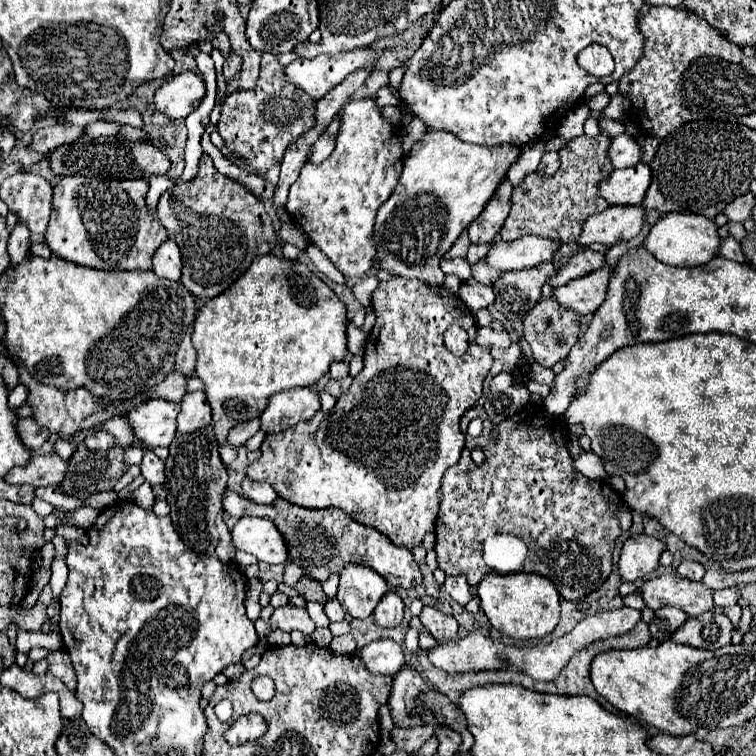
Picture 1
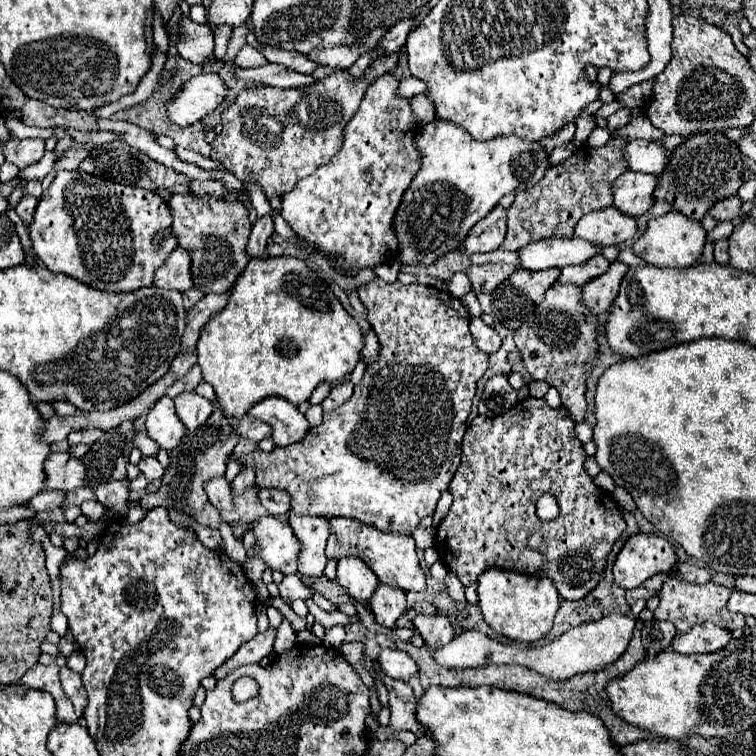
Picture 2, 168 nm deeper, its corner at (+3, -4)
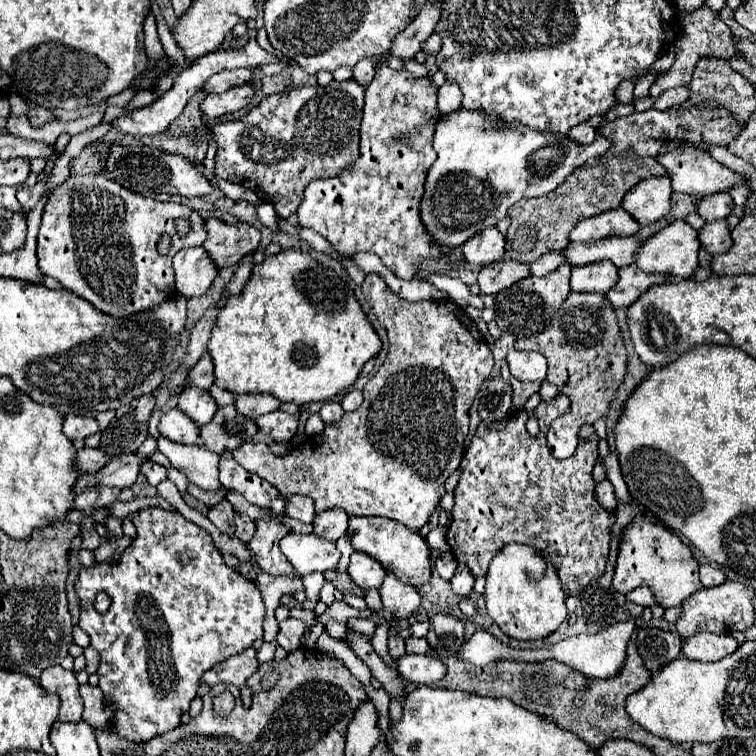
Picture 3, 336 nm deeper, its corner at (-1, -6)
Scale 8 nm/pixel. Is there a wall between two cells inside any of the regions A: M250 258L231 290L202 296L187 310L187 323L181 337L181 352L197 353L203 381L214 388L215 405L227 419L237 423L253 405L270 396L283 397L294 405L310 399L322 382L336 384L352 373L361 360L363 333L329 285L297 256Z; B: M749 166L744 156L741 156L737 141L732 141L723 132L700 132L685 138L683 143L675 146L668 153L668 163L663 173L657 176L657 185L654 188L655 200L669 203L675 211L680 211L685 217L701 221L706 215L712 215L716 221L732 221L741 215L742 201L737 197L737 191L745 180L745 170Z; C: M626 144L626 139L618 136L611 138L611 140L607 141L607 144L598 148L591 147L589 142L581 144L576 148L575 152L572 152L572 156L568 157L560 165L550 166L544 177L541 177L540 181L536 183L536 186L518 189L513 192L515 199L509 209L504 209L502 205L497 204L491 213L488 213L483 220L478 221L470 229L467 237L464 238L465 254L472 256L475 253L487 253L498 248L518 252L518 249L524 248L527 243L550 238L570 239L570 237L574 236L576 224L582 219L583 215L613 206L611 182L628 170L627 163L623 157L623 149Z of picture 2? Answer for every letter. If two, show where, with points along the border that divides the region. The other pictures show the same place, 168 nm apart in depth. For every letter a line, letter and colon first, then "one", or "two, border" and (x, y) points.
A: two, border (230, 290), (225, 305), (199, 331), (195, 351)
B: two, border (736, 195), (733, 194), (718, 200), (707, 211), (708, 213)
C: two, border (507, 209), (506, 232), (501, 242), (501, 247)

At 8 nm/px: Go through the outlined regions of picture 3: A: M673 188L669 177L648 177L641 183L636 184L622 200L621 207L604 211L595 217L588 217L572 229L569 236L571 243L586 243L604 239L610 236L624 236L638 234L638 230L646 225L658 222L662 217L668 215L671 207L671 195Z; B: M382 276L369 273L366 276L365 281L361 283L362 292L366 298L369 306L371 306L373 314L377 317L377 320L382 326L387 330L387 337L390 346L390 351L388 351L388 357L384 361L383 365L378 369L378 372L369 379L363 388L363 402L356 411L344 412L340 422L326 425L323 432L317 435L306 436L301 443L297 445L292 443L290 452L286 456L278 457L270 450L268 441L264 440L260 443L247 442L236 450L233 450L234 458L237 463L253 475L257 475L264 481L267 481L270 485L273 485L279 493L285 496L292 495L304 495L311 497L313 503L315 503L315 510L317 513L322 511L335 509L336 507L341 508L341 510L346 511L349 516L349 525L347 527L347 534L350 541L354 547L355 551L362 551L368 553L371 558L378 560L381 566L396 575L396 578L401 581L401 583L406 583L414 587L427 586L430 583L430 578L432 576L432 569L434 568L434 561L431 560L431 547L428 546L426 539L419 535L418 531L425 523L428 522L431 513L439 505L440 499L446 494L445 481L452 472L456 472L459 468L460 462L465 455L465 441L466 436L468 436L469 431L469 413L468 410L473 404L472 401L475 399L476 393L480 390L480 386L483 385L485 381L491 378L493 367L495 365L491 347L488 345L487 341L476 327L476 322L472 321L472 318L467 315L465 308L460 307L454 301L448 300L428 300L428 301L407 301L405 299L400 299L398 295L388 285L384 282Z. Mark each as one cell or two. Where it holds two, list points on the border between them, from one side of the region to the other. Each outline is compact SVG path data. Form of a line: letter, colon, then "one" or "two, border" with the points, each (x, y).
A: two, border (621, 205), (631, 216), (641, 226)
B: two, border (349, 516), (386, 516), (402, 522), (417, 532)

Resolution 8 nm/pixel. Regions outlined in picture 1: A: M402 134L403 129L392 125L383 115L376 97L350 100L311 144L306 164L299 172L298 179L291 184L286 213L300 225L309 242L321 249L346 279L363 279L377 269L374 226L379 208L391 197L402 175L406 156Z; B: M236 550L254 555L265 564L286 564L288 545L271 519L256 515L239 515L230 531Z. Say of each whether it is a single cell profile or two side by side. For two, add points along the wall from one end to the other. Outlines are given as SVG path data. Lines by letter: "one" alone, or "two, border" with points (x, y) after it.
A: two, border (340, 114), (340, 127), (336, 136), (335, 146), (330, 154), (316, 165), (306, 164)
B: one

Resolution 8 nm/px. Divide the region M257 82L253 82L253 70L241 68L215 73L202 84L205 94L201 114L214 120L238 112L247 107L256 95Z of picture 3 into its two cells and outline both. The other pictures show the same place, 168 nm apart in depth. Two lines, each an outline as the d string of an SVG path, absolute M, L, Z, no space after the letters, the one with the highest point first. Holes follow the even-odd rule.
M241 68L231 71L220 71L215 73L202 84L201 92L203 94L220 94L225 93L231 87L253 82L253 70Z
M248 82L231 87L225 93L207 94L201 104L201 114L214 120L238 112L252 101L256 95L256 85L257 82Z

